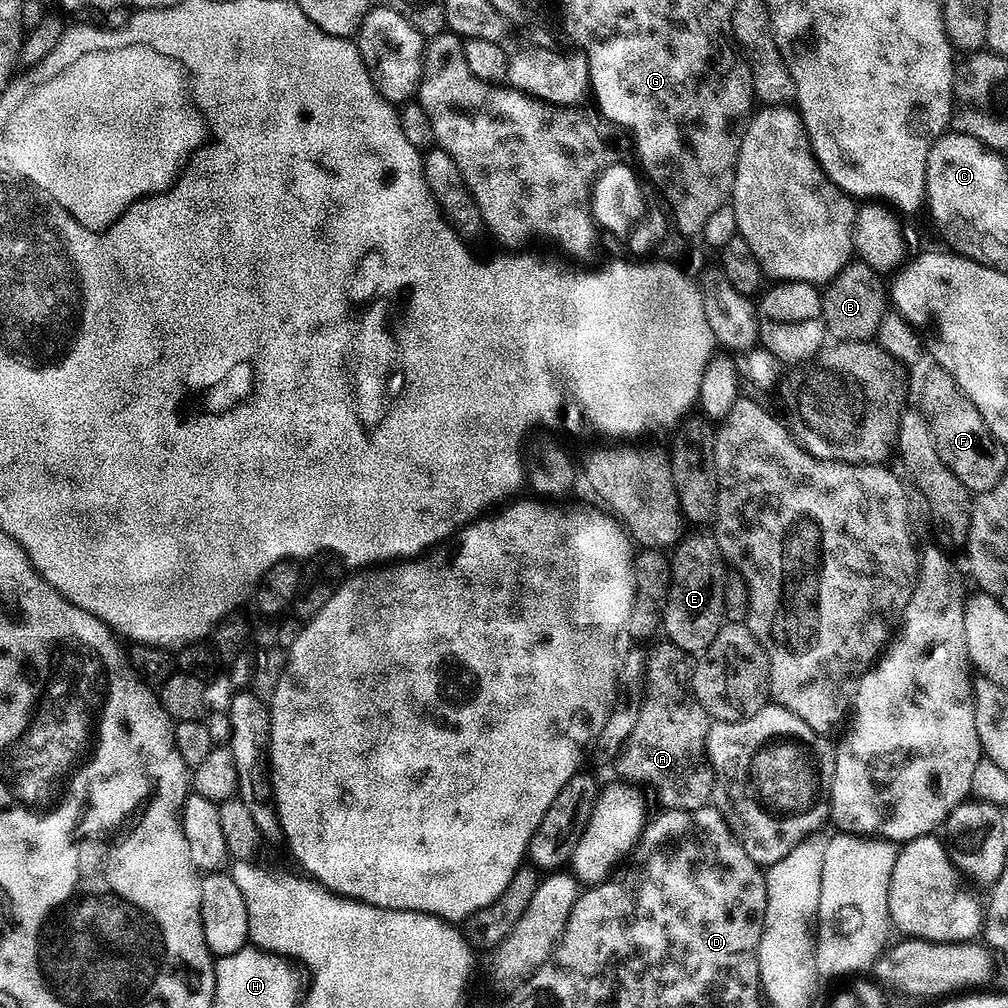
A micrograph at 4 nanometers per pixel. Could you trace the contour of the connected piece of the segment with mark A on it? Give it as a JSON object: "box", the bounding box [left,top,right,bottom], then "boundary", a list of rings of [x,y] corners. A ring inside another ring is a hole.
{"box":[614,642,716,810],"boundary":[[[661,642],[653,652],[647,653],[648,657],[648,669],[644,671],[644,695],[640,701],[640,713],[638,714],[638,722],[634,722],[634,730],[631,731],[628,741],[625,742],[623,750],[621,750],[619,756],[614,761],[614,767],[621,781],[631,782],[637,786],[645,786],[649,784],[650,787],[656,791],[656,800],[661,805],[661,809],[667,810],[673,808],[674,810],[698,810],[699,808],[709,807],[712,800],[712,791],[714,790],[714,782],[716,776],[712,773],[712,764],[708,760],[708,750],[706,748],[706,738],[708,737],[708,725],[710,723],[710,717],[708,711],[700,705],[695,696],[692,695],[692,689],[690,684],[690,664],[687,664],[687,660],[690,660],[689,653],[684,652],[678,646],[669,644],[667,642]]]}

